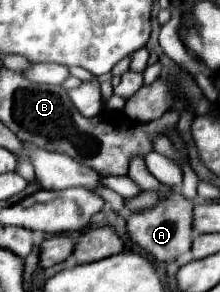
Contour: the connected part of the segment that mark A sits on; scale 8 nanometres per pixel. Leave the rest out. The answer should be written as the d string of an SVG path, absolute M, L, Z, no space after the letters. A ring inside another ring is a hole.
M169 193L169 197L161 201L157 207L141 213L131 213L126 227L129 239L137 247L147 251L155 261L165 263L169 259L177 259L181 253L191 249L193 241L191 219L193 219L193 201L185 199L181 193Z

